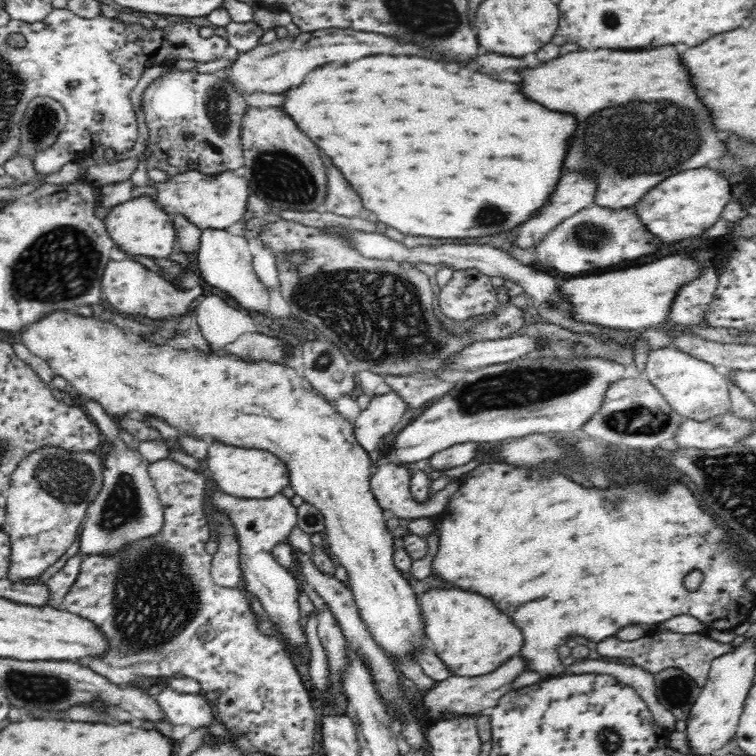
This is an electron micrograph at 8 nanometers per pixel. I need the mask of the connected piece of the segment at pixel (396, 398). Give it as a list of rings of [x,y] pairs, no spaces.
[[[392,389],[384,395],[375,395],[354,424],[354,435],[358,443],[369,453],[375,455],[384,436],[400,432],[405,425],[406,416],[413,409],[402,395]]]

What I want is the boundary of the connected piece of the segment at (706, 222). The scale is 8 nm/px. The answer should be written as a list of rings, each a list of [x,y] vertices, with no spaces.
[[[714,165],[680,172],[656,186],[640,203],[636,204],[642,221],[650,231],[660,235],[664,246],[686,238],[700,236],[712,228],[724,214],[734,190],[729,176]]]

